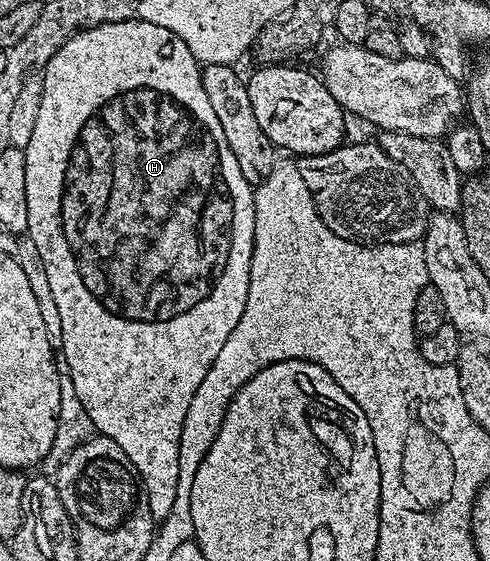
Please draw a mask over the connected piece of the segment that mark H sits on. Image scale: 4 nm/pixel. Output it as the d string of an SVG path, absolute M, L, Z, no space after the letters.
M138 18L84 28L83 31L75 33L61 45L57 54L53 54L47 67L42 69L41 75L43 78L41 110L37 110L37 126L33 129L33 138L29 139L29 144L25 149L25 202L29 210L26 235L31 236L33 242L37 242L37 250L41 253L41 262L45 262L45 275L49 278L49 290L53 290L53 299L55 299L57 310L61 313L61 342L63 343L61 360L62 363L63 360L67 363L64 364L65 371L71 375L73 390L77 390L77 398L87 416L87 424L90 427L95 427L94 431L98 435L107 436L113 442L117 442L117 446L121 446L121 450L125 450L125 458L129 458L129 462L134 466L143 494L149 502L152 519L162 522L171 513L173 498L177 498L181 426L185 426L185 414L189 410L189 402L193 402L193 394L197 394L197 386L201 386L205 374L209 374L209 366L213 366L213 358L217 358L221 346L225 346L225 338L229 338L229 334L233 334L237 322L241 322L241 314L245 311L245 298L249 298L249 270L251 269L253 242L255 241L253 185L247 181L245 174L241 174L241 166L237 166L237 158L233 158L233 150L229 150L229 142L225 142L225 134L221 131L221 122L217 122L217 113L213 111L209 97L205 95L199 61L193 58L189 46L185 46L185 42L181 42L181 38L177 38L177 34L173 34L173 30L165 30L165 26L153 26L153 22Z

